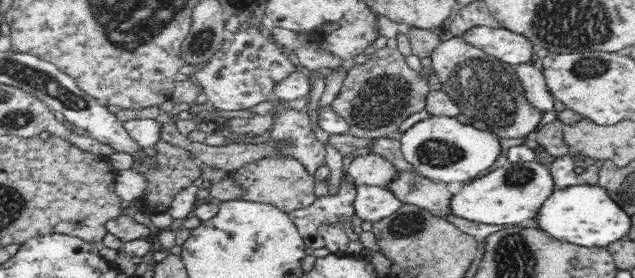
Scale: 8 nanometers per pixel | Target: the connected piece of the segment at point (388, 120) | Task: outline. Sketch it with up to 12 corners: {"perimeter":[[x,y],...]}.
{"perimeter":[[372,49],[331,107],[346,136],[392,136],[431,90],[397,49]]}

